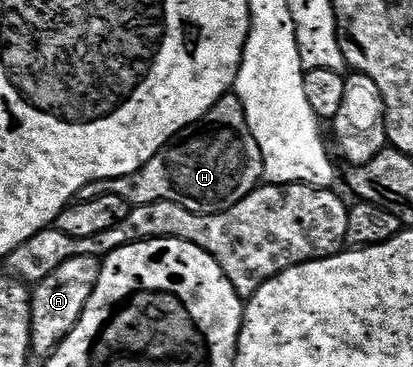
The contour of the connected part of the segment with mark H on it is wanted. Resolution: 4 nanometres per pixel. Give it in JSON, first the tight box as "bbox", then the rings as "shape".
{"bbox":[78,94,263,216],"shape":[[[227,94],[192,126],[179,136],[173,136],[140,170],[115,180],[97,180],[80,190],[78,200],[100,198],[104,194],[116,194],[131,206],[148,202],[176,202],[184,210],[192,210],[198,216],[211,216],[236,206],[248,193],[263,183],[262,155],[252,130],[248,130],[248,118],[244,118],[244,106],[237,94]]]}

